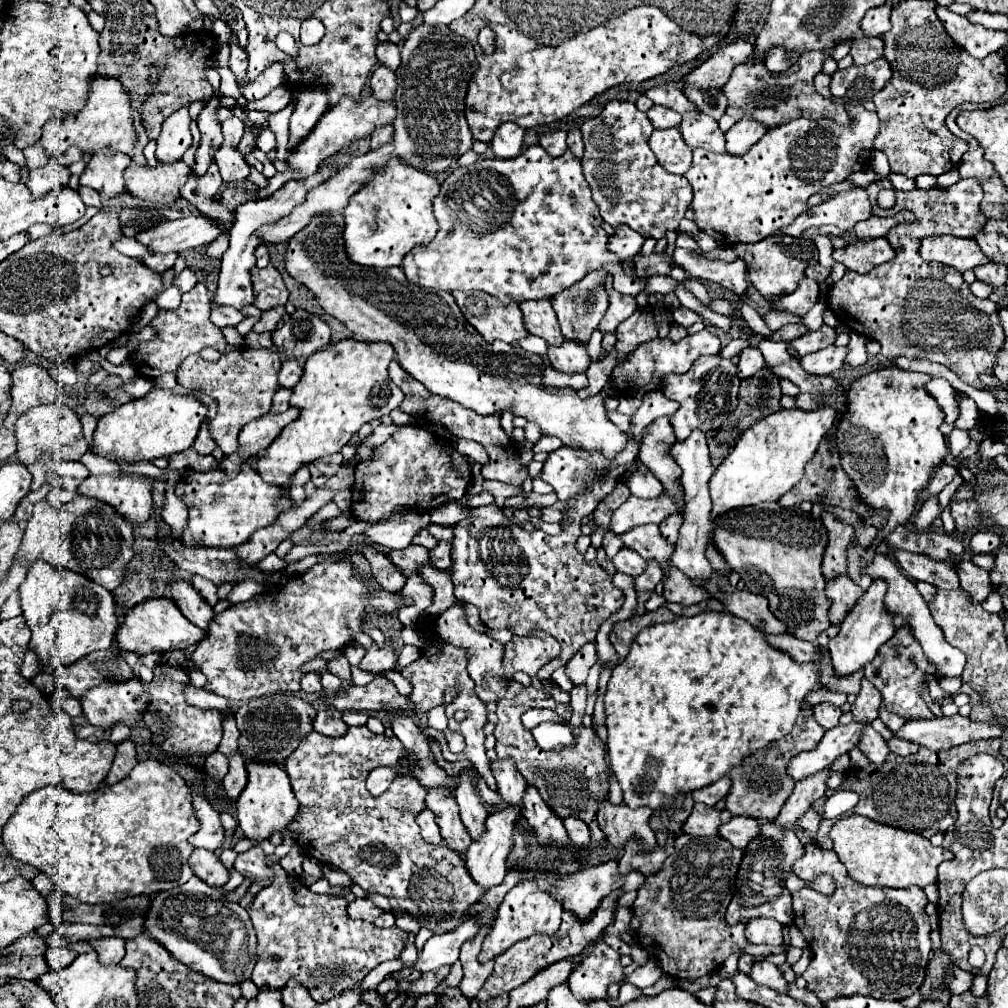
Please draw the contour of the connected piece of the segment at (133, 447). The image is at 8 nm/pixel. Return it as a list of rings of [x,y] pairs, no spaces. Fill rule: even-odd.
[[[154,387],[142,399],[132,399],[116,411],[100,417],[94,431],[92,451],[114,461],[152,461],[156,457],[168,457],[192,447],[198,435],[200,423],[208,415],[208,405],[204,405],[196,395],[174,395],[170,389]]]

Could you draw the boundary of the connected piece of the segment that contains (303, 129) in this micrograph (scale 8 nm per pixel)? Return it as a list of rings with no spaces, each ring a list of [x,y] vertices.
[[[296,91],[294,97],[296,109],[290,121],[290,149],[300,143],[304,135],[308,135],[308,131],[312,131],[312,127],[328,107],[328,91]]]

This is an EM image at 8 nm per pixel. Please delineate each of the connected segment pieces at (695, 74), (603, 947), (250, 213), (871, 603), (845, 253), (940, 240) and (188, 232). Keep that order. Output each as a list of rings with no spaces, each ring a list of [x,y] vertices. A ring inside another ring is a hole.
[[[738,39],[716,51],[708,61],[704,61],[692,73],[688,73],[688,77],[682,81],[682,87],[686,83],[698,89],[722,87],[730,79],[734,67],[748,61],[748,55],[752,55],[752,45],[744,39]]]
[[[602,939],[588,943],[586,953],[588,955],[582,959],[580,967],[574,967],[570,973],[568,985],[582,1001],[604,999],[608,985],[620,983],[624,977],[620,955]]]
[[[330,159],[322,161],[320,171],[302,179],[302,181],[288,181],[282,189],[278,189],[274,195],[270,195],[268,199],[262,201],[252,201],[252,203],[244,203],[236,209],[236,219],[234,225],[230,229],[230,247],[226,249],[226,253],[222,255],[222,265],[220,265],[220,279],[218,279],[218,289],[214,293],[214,299],[218,305],[232,305],[236,309],[242,309],[244,305],[250,305],[254,301],[252,295],[252,279],[250,279],[250,271],[254,269],[254,249],[260,245],[260,241],[256,239],[256,227],[262,227],[264,223],[276,223],[278,219],[286,217],[296,205],[300,205],[306,197],[306,193],[324,183],[326,179],[330,179],[336,173],[334,163]]]
[[[880,579],[874,581],[870,589],[862,595],[862,599],[846,615],[838,635],[828,643],[836,675],[852,675],[864,669],[864,665],[868,665],[876,657],[876,651],[894,635],[896,621],[884,613],[884,593],[886,593],[886,583]]]
[[[886,237],[870,239],[870,241],[852,241],[844,249],[834,249],[834,261],[844,263],[850,271],[868,273],[876,265],[882,265],[894,257],[894,249],[890,247]]]
[[[930,235],[920,241],[920,255],[924,261],[936,261],[964,273],[976,265],[988,263],[988,257],[980,251],[974,239],[962,239],[952,235]]]
[[[188,215],[176,221],[166,221],[156,227],[150,227],[136,235],[136,239],[148,245],[152,251],[168,253],[168,251],[184,251],[194,249],[200,245],[208,245],[220,237],[220,227],[216,221],[208,219],[206,215]]]

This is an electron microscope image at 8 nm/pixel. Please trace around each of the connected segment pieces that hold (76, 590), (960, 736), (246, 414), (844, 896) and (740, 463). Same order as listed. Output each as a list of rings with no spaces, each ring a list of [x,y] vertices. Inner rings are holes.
[[[36,559],[18,591],[22,615],[32,631],[28,647],[36,651],[44,671],[54,673],[56,669],[66,667],[92,651],[112,647],[118,629],[114,595],[98,583],[92,583],[88,577],[76,575],[68,569],[52,567],[50,563]]]
[[[934,717],[934,719],[914,719],[906,721],[894,737],[920,743],[930,751],[950,749],[976,739],[992,739],[1002,735],[1002,725],[998,723],[974,723],[968,717]]]
[[[240,347],[224,353],[216,363],[208,363],[200,355],[190,355],[176,371],[178,383],[182,387],[190,387],[190,389],[196,387],[218,401],[218,415],[210,419],[208,425],[212,437],[216,439],[224,455],[230,455],[238,449],[238,431],[246,423],[270,411],[272,397],[280,389],[278,385],[280,365],[282,365],[282,355],[276,349]]]
[[[810,843],[806,847],[806,855],[794,863],[792,871],[806,883],[814,881],[822,873],[830,875],[836,883],[836,891],[832,895],[822,895],[814,891],[810,885],[792,893],[794,923],[804,933],[814,955],[802,977],[806,979],[808,989],[814,991],[822,1003],[856,993],[874,999],[904,999],[918,991],[920,983],[924,981],[926,965],[932,951],[930,919],[928,915],[924,915],[924,907],[928,905],[928,899],[922,887],[908,887],[908,889],[864,887],[846,873],[844,863],[840,863],[838,855],[832,849],[822,849],[816,843]]]
[[[792,407],[780,409],[744,431],[730,455],[720,463],[720,467],[716,467],[716,473],[710,479],[712,517],[736,507],[778,501],[800,481],[804,475],[804,465],[814,457],[822,437],[834,425],[834,417],[836,411],[832,411],[832,407],[814,411],[798,411]]]

